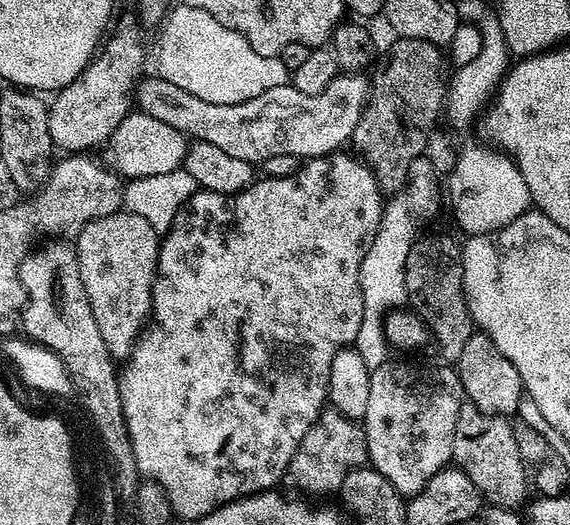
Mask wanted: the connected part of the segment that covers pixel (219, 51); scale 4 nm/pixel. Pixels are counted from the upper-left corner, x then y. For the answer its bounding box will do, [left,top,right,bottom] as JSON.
[158,33,290,105]

